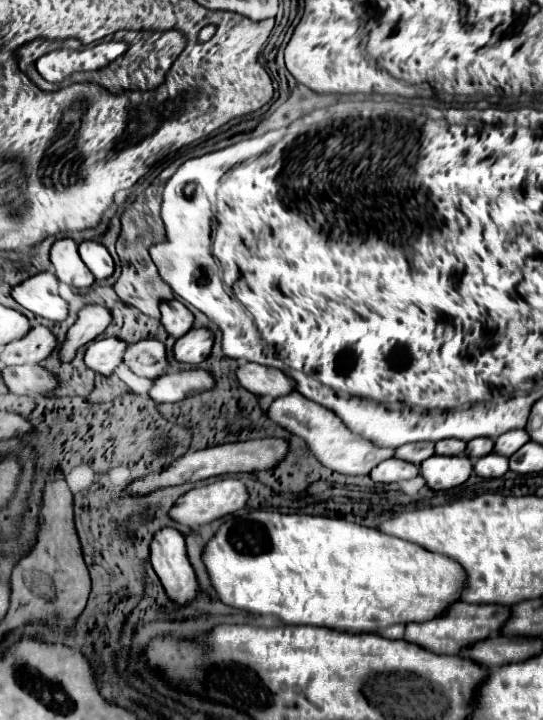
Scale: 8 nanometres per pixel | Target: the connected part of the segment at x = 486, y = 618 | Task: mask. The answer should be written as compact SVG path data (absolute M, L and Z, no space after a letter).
M453 602L443 614L435 616L427 622L409 622L405 624L405 636L403 640L423 646L425 650L431 650L435 654L459 654L463 646L469 646L477 640L487 638L491 632L499 632L503 622L509 618L507 606L497 604L467 604L467 602Z

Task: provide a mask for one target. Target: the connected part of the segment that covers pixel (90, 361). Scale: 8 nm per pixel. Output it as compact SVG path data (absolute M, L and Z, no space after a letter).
M101 338L101 340L93 340L87 350L85 350L85 366L91 368L93 372L99 374L111 374L117 364L123 358L123 350L125 350L125 342L121 342L119 338Z

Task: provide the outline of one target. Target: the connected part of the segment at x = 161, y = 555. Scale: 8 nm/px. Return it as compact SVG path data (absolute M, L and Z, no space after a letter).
M161 528L155 532L151 540L151 564L169 598L177 604L187 604L195 598L199 586L187 560L185 540L179 530Z

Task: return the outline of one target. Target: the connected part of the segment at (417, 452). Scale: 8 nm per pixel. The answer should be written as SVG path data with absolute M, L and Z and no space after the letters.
M433 442L405 444L405 446L401 446L401 448L395 450L395 458L411 462L411 464L417 464L417 466L419 466L419 462L423 462L425 458L429 458L433 454L435 454L435 444Z

